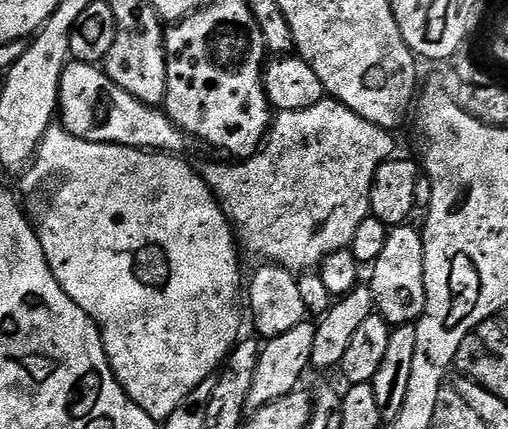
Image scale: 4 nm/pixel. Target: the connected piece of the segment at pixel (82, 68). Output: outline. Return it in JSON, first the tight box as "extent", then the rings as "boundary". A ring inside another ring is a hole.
{"extent":[60,61,190,153],"boundary":[[[72,61],[65,67],[60,82],[60,111],[67,130],[92,143],[121,143],[153,153],[180,153],[190,140],[189,132],[177,127],[167,111],[143,103],[114,82],[103,66],[87,61]]]}

